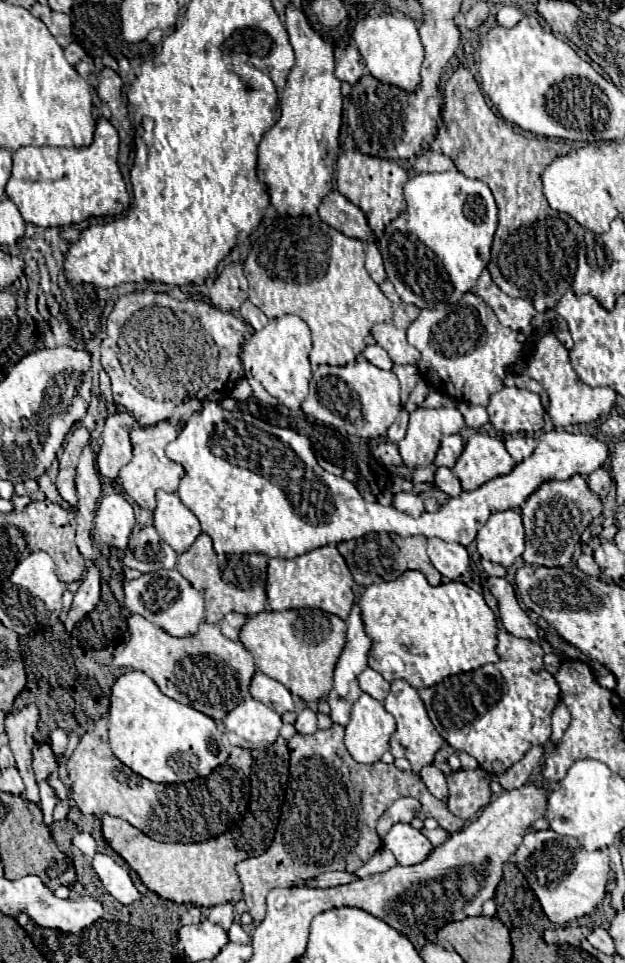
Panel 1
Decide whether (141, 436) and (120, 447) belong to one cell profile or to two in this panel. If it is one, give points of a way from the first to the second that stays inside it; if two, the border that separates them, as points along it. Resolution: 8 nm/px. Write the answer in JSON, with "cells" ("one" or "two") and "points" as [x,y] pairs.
{"cells":"two","points":[[117,481],[120,469],[132,460],[133,447],[129,432],[136,425]]}

